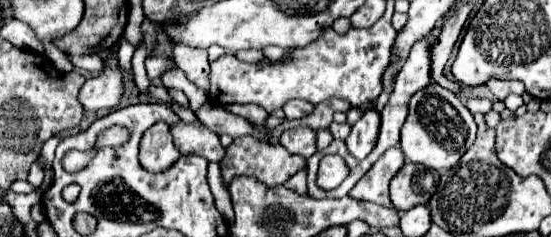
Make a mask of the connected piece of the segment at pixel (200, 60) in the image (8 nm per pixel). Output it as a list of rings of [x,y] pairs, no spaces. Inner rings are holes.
[[[174,45],[174,57],[176,65],[186,73],[186,77],[206,91],[208,95],[208,55],[200,49],[190,49],[184,45]]]

